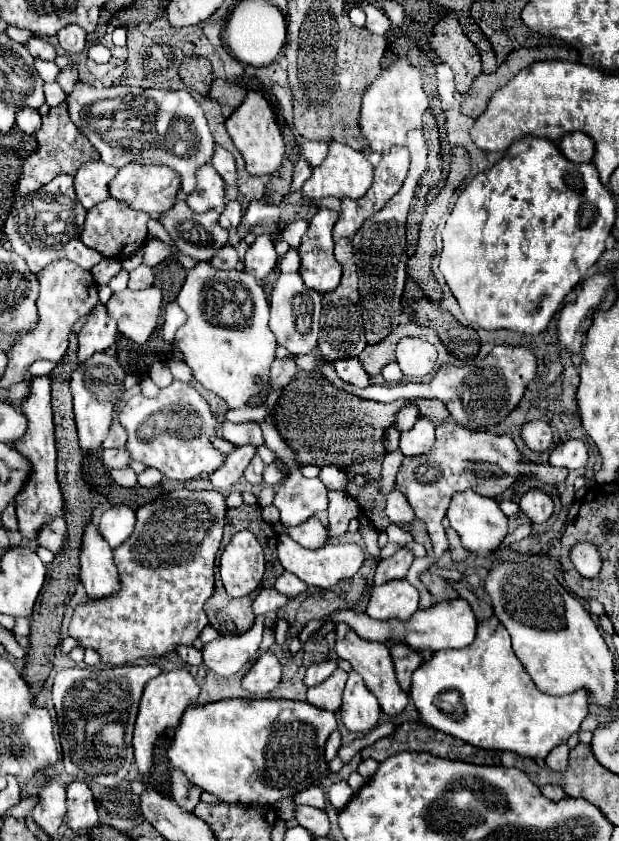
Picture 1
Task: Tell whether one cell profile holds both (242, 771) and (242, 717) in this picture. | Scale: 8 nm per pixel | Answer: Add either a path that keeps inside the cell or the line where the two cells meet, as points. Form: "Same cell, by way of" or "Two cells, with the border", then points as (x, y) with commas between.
Same cell, by way of (243, 761)

